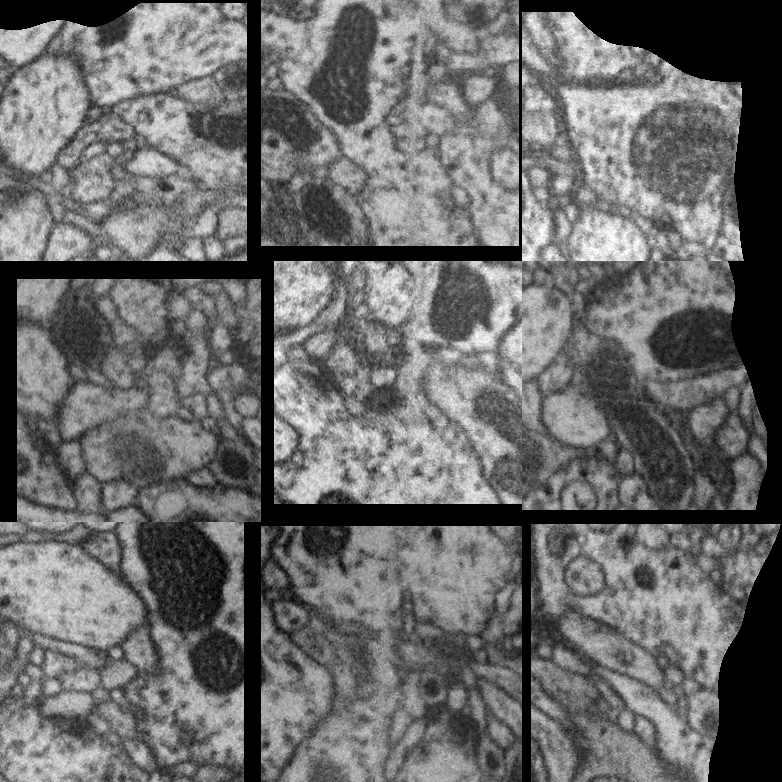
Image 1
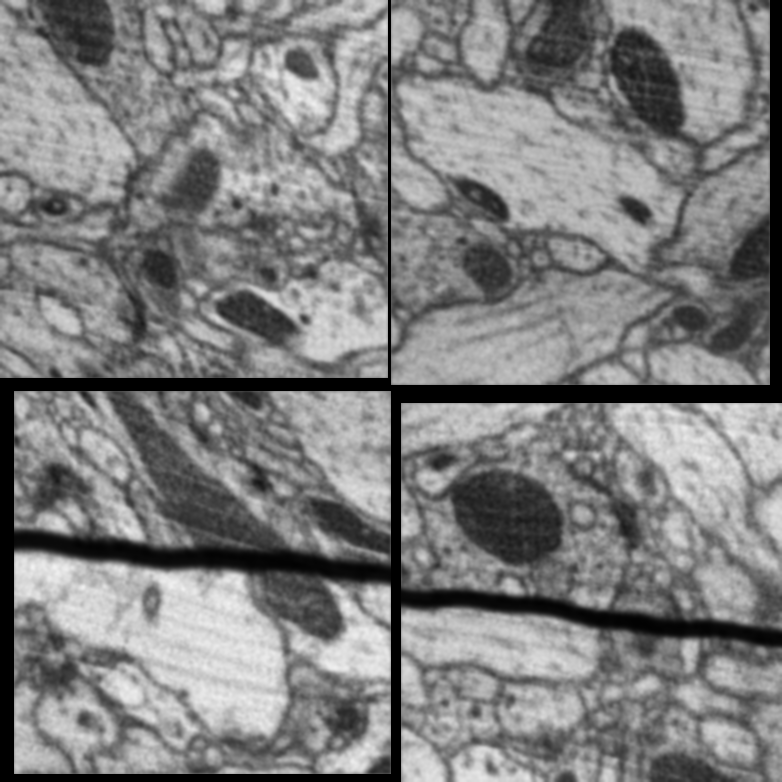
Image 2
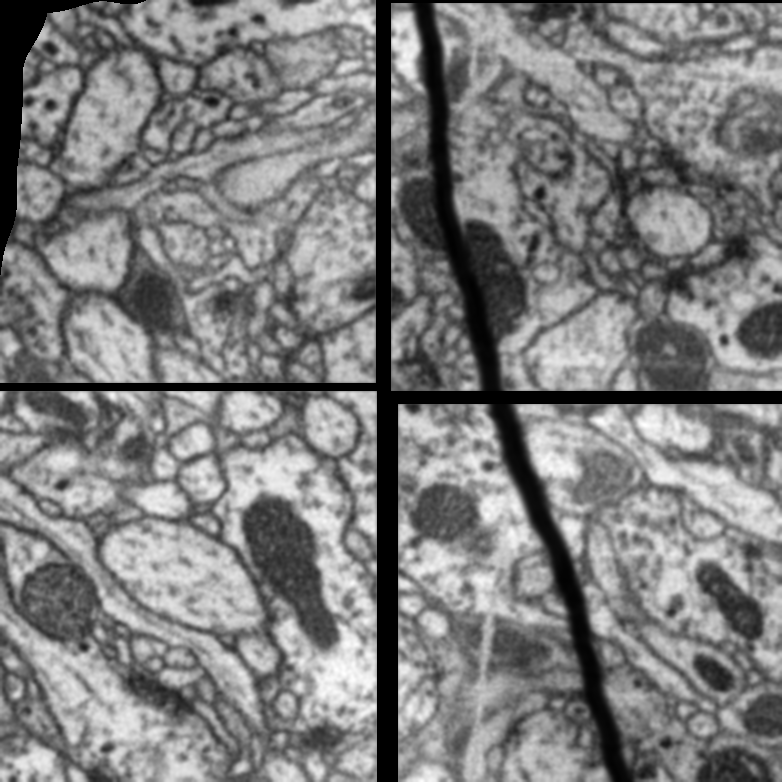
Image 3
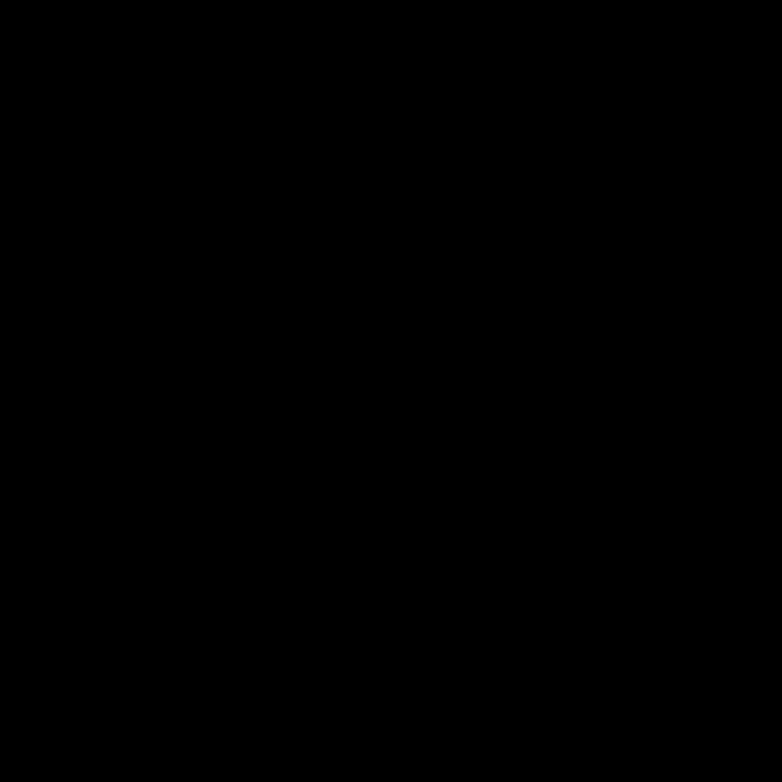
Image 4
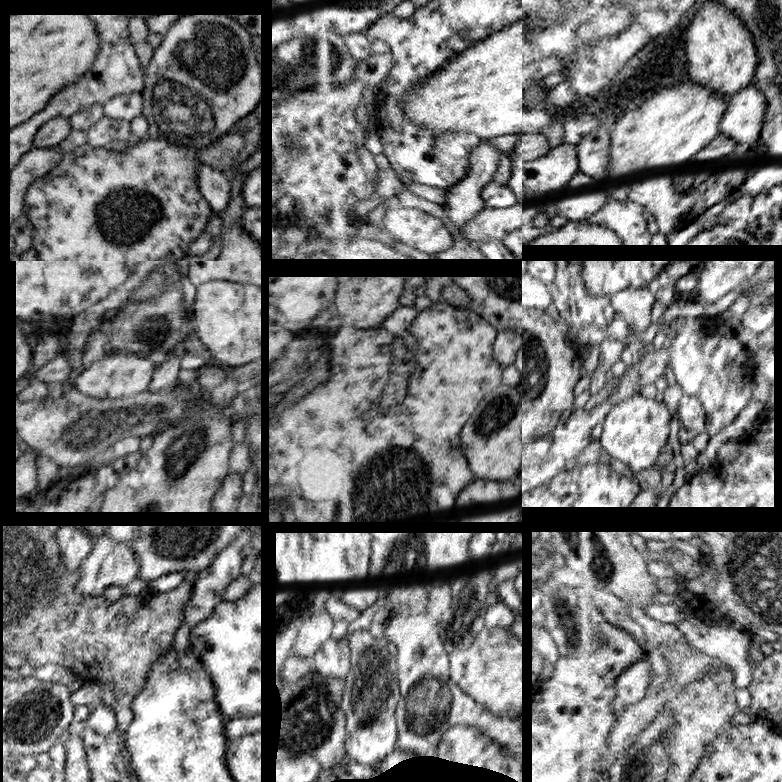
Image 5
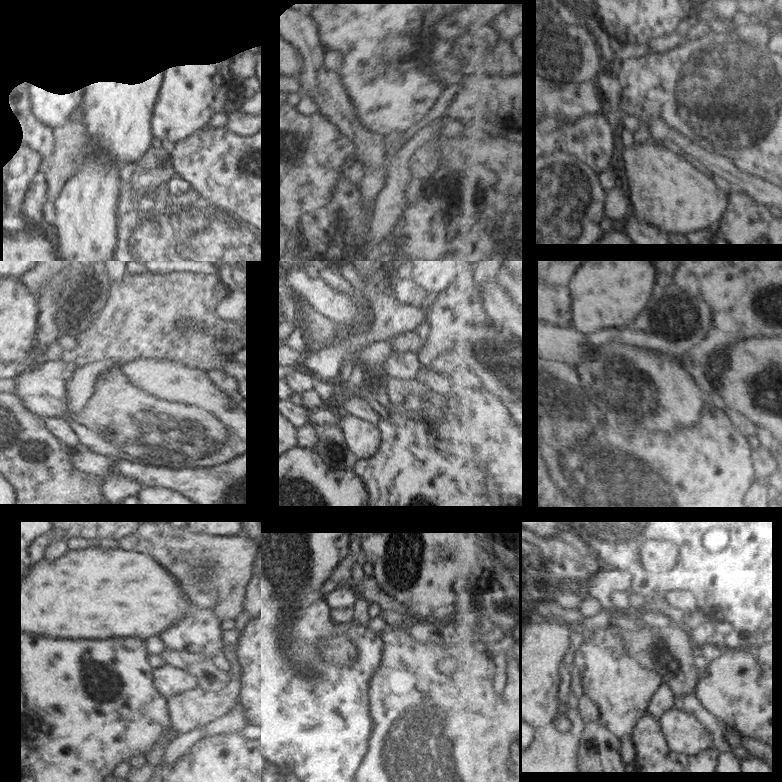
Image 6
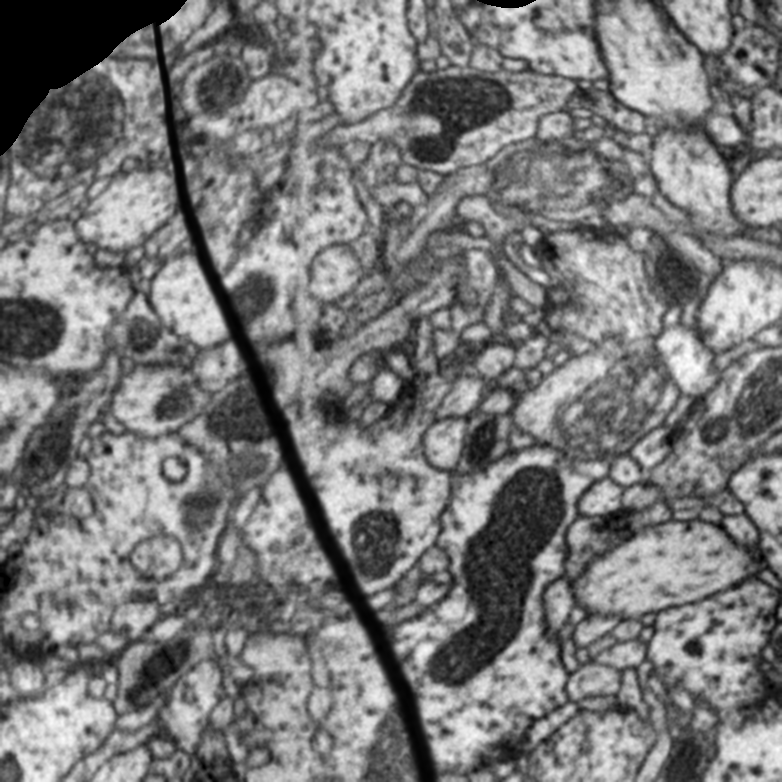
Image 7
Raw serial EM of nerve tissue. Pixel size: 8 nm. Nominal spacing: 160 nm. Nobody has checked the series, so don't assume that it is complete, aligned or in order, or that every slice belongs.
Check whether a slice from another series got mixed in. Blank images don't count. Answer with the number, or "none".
2

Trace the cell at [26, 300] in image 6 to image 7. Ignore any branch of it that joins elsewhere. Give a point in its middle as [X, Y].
[746, 297]

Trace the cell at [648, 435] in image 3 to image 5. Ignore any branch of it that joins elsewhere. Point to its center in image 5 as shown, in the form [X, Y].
[120, 375]

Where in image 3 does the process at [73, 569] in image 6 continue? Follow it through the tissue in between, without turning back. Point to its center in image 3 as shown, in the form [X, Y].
[170, 567]

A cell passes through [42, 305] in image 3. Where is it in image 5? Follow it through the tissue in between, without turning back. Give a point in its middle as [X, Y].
[745, 114]

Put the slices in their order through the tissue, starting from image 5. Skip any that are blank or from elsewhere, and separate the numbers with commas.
5, 3, 1, 7, 6

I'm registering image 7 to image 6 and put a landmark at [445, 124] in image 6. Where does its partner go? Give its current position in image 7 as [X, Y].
[330, 114]

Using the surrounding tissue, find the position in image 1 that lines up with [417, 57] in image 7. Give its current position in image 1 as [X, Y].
[287, 72]

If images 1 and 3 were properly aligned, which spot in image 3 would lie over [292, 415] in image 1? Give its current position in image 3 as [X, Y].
[358, 407]

